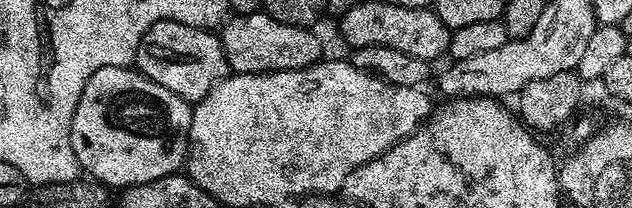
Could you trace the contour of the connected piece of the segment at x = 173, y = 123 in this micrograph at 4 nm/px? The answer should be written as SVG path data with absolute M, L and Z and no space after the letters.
M106 66L93 76L77 100L71 125L71 147L84 175L102 182L108 188L122 188L161 180L161 176L180 173L189 157L189 131L192 107L181 96L153 84L138 69L126 66Z

